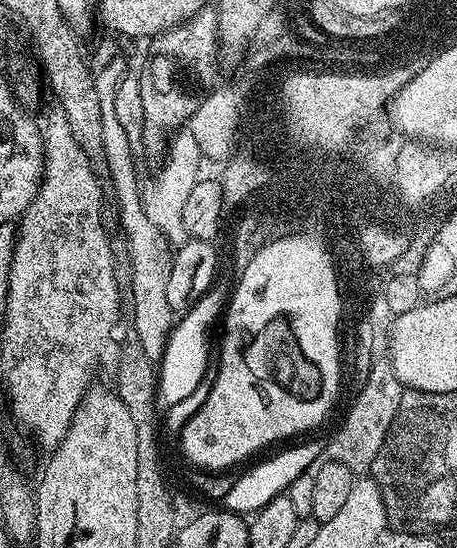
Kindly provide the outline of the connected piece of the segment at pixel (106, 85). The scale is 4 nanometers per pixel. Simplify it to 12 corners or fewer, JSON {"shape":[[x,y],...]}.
{"shape":[[127,59],[96,74],[101,157],[130,257],[128,302],[144,356],[158,364],[174,330],[175,251],[148,220],[132,139],[116,116]]}

